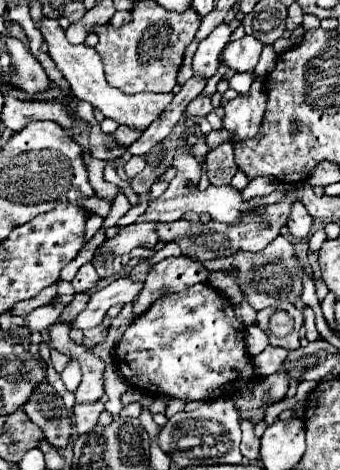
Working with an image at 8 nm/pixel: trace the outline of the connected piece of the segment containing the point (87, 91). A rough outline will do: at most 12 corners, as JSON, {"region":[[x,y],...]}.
{"region":[[57,19],[40,31],[76,97],[142,133],[174,99],[110,87],[92,47]]}

